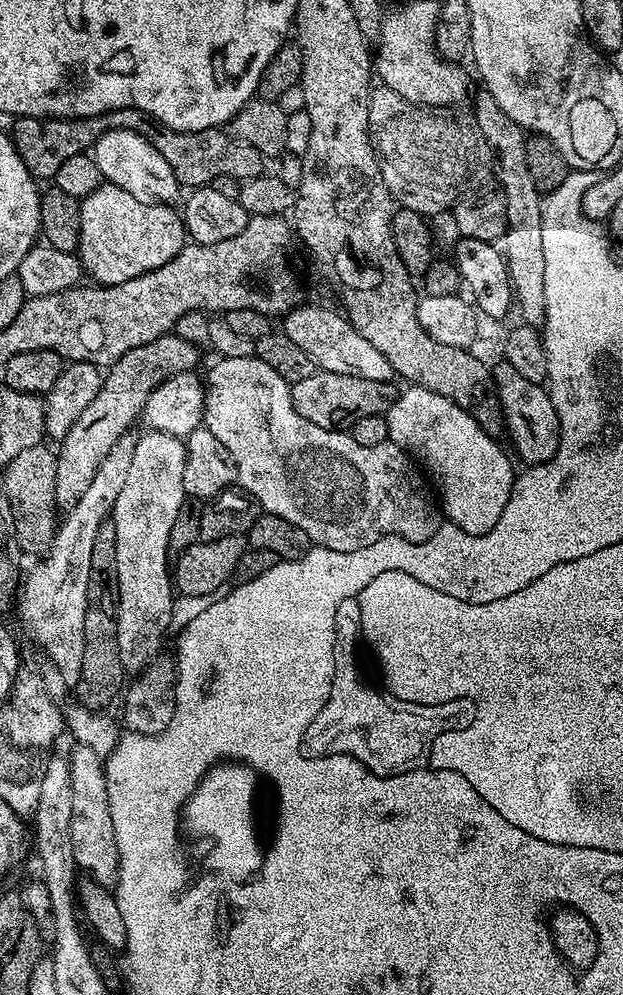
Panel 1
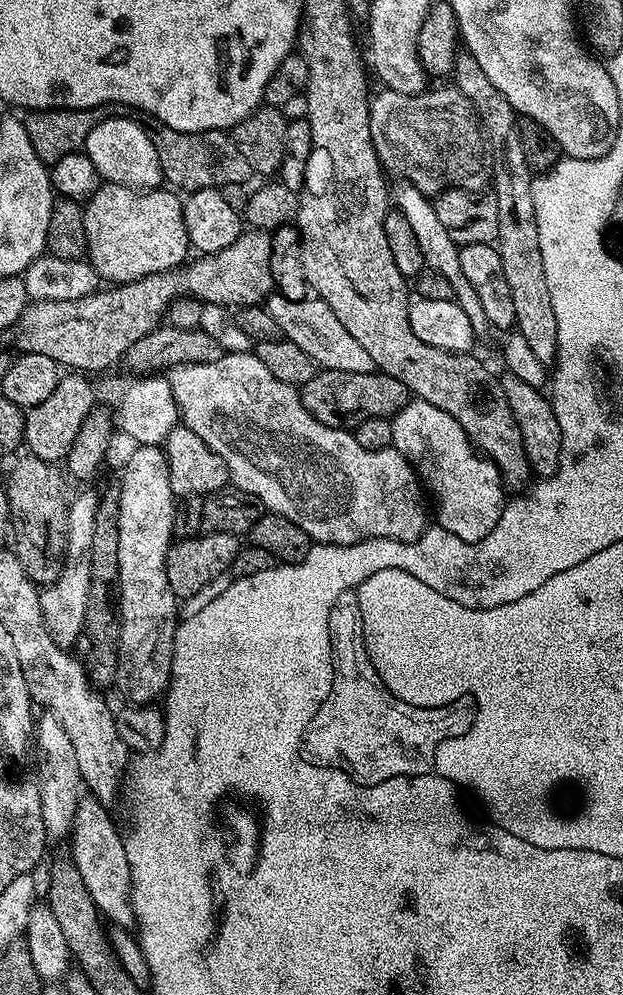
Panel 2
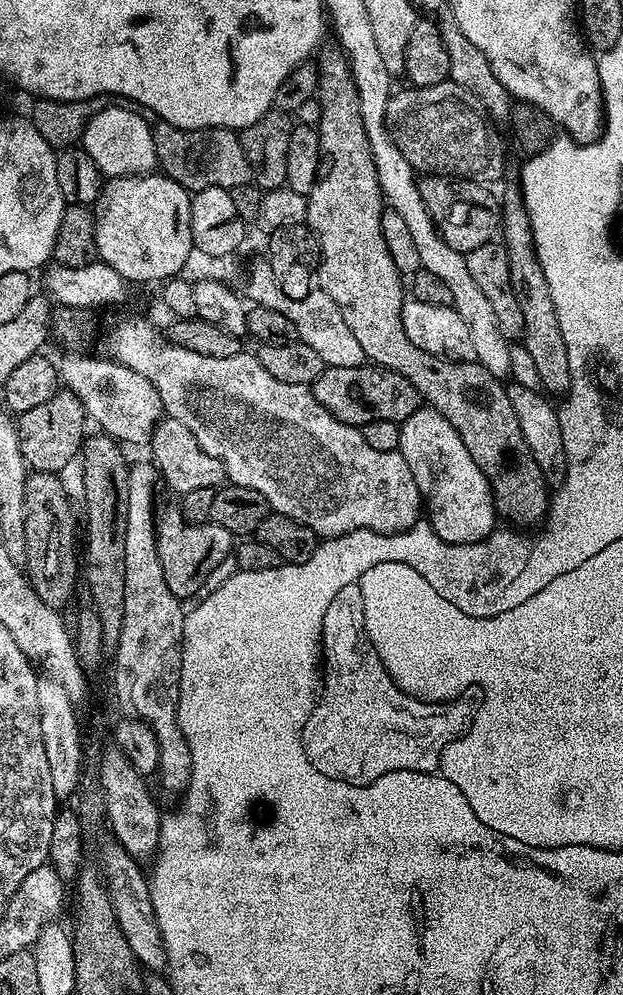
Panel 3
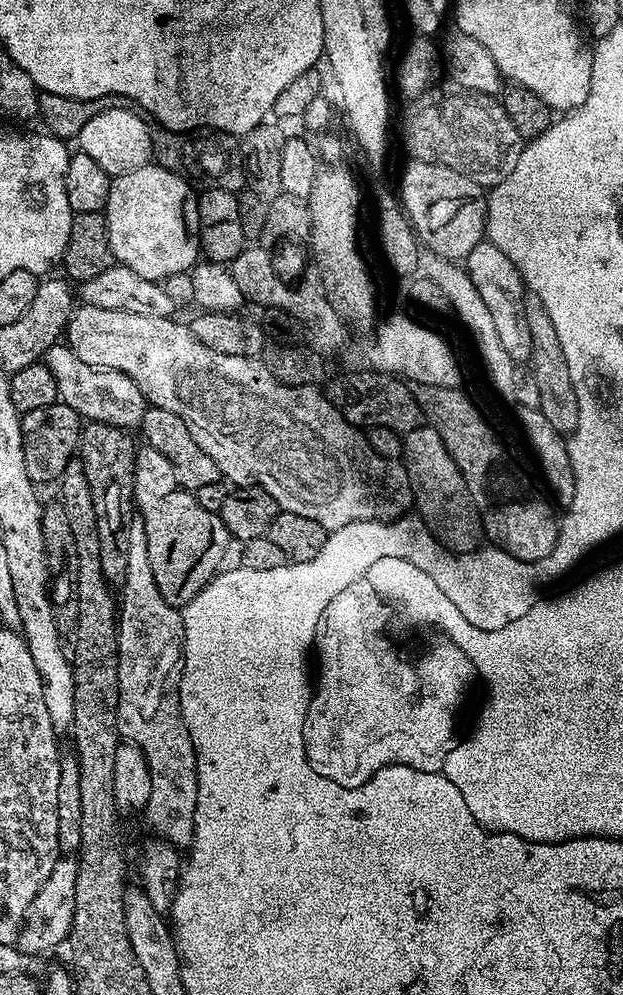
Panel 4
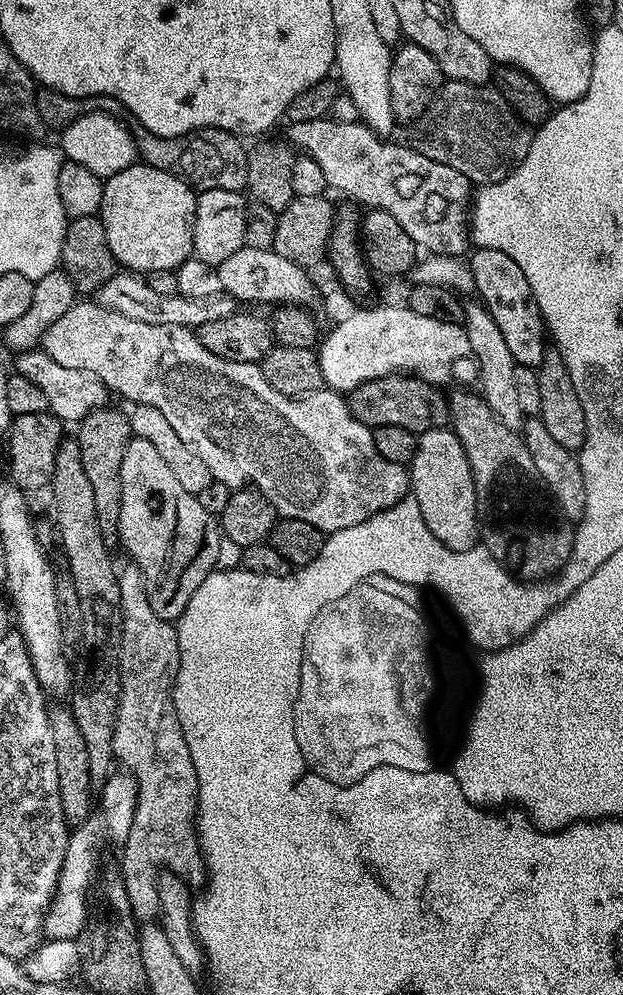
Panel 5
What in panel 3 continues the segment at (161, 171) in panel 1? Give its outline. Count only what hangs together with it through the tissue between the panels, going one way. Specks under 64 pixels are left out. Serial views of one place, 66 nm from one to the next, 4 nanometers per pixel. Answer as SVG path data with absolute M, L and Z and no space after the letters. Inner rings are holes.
M117 106L102 110L86 126L82 137L82 147L90 158L94 158L94 166L105 177L143 176L157 167L152 125L139 111L128 106Z

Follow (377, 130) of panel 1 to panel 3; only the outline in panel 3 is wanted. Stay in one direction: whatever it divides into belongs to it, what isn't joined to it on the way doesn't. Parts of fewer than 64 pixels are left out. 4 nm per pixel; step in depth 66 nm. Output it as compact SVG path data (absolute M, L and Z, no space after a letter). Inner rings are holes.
M447 79L438 82L434 86L426 86L425 88L405 87L405 92L400 90L393 91L392 97L388 100L386 106L386 118L384 125L388 127L388 133L392 136L392 141L398 146L398 150L402 152L402 158L406 158L406 162L410 162L413 172L417 174L427 174L430 176L446 176L458 180L472 180L476 184L492 186L495 180L500 180L504 176L504 140L500 137L500 132L490 119L488 112L482 106L480 99L474 94L470 94L470 90L466 90L462 86L458 86L453 80Z

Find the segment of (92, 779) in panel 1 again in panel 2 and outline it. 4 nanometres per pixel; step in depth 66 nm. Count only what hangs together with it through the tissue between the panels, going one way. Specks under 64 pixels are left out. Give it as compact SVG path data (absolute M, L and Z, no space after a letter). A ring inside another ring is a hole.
M81 795L78 814L74 814L70 854L78 866L78 874L82 874L82 882L86 882L86 890L90 890L90 898L100 909L101 917L113 920L111 923L117 927L131 929L136 924L136 915L132 909L130 858L126 854L125 837L116 829L110 813L95 796Z

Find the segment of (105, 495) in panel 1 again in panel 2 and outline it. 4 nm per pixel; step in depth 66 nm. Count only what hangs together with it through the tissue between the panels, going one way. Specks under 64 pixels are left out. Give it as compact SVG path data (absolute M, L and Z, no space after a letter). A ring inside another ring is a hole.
M92 492L82 493L76 501L71 501L68 510L68 545L64 555L64 569L58 574L58 578L52 584L47 585L40 592L42 614L45 616L45 624L54 642L63 646L72 646L76 639L81 639L86 618L86 606L90 598L90 545L94 543L94 522L96 521L97 506L100 498Z

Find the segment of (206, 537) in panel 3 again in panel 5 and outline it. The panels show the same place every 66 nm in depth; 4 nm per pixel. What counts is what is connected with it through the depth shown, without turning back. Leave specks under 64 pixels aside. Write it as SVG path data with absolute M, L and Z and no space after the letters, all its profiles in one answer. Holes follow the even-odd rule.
M134 438L126 446L126 454L122 454L122 502L120 503L120 535L118 537L119 547L128 551L131 563L142 574L144 585L146 586L146 599L150 601L150 607L154 609L154 614L158 614L158 618L163 620L179 621L180 615L186 610L186 606L190 602L190 598L194 598L194 594L198 590L198 586L202 586L202 582L206 582L208 575L217 567L216 559L220 556L220 540L222 544L222 529L218 523L217 517L211 516L206 510L202 510L202 502L198 502L195 492L188 492L186 486L182 486L182 482L178 482L178 478L174 478L170 466L166 466L166 462L162 459L162 454L158 454L158 450L150 442L146 442L146 438Z

